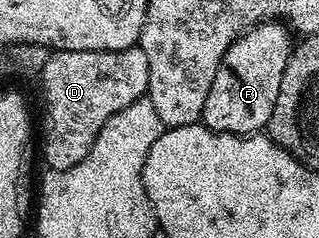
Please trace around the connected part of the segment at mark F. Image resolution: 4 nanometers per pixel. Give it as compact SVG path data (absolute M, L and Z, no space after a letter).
M267 20L236 39L216 72L216 80L212 80L212 88L208 88L201 125L216 134L245 136L265 131L270 124L272 108L276 108L280 80L292 53L290 38L291 31L281 21Z

